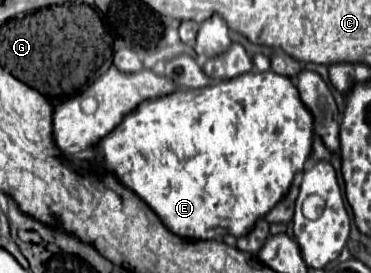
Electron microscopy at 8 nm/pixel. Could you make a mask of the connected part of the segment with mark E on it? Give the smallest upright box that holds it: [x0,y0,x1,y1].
[97,70,313,240]

